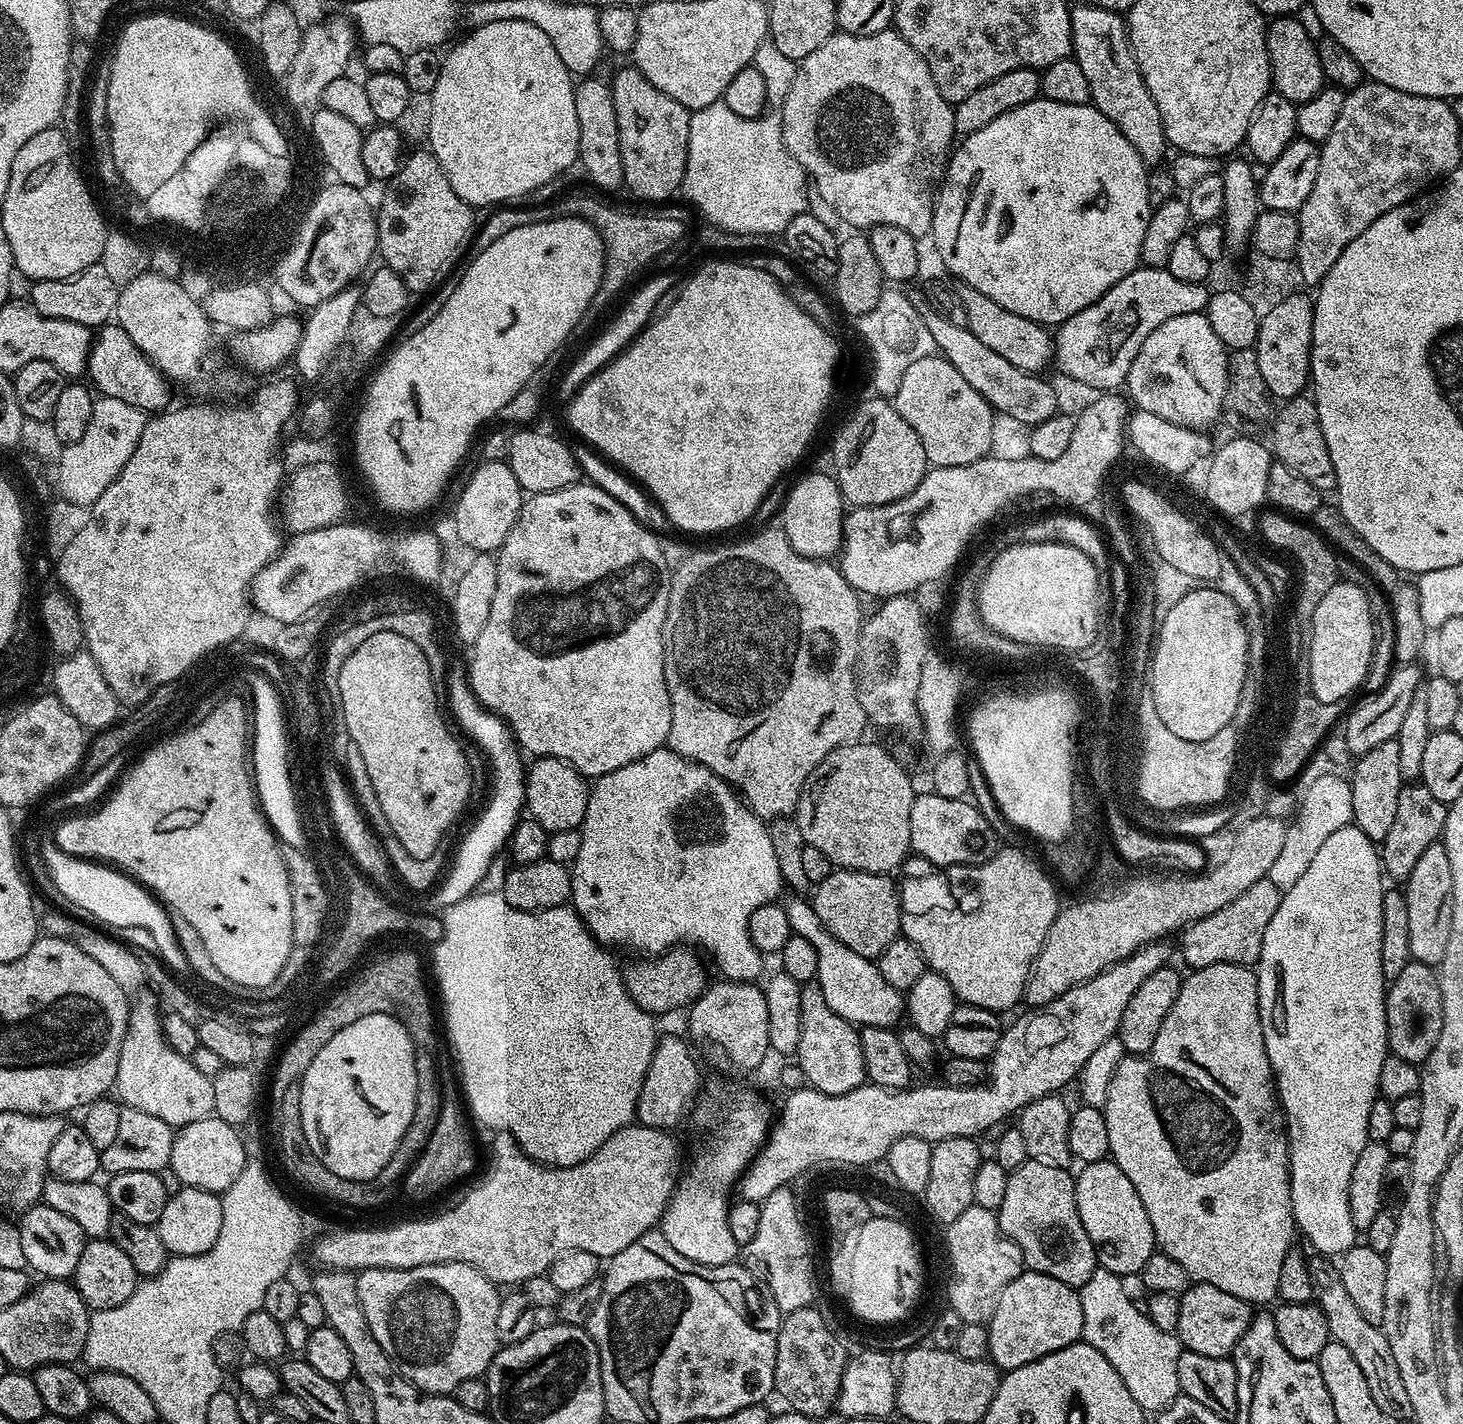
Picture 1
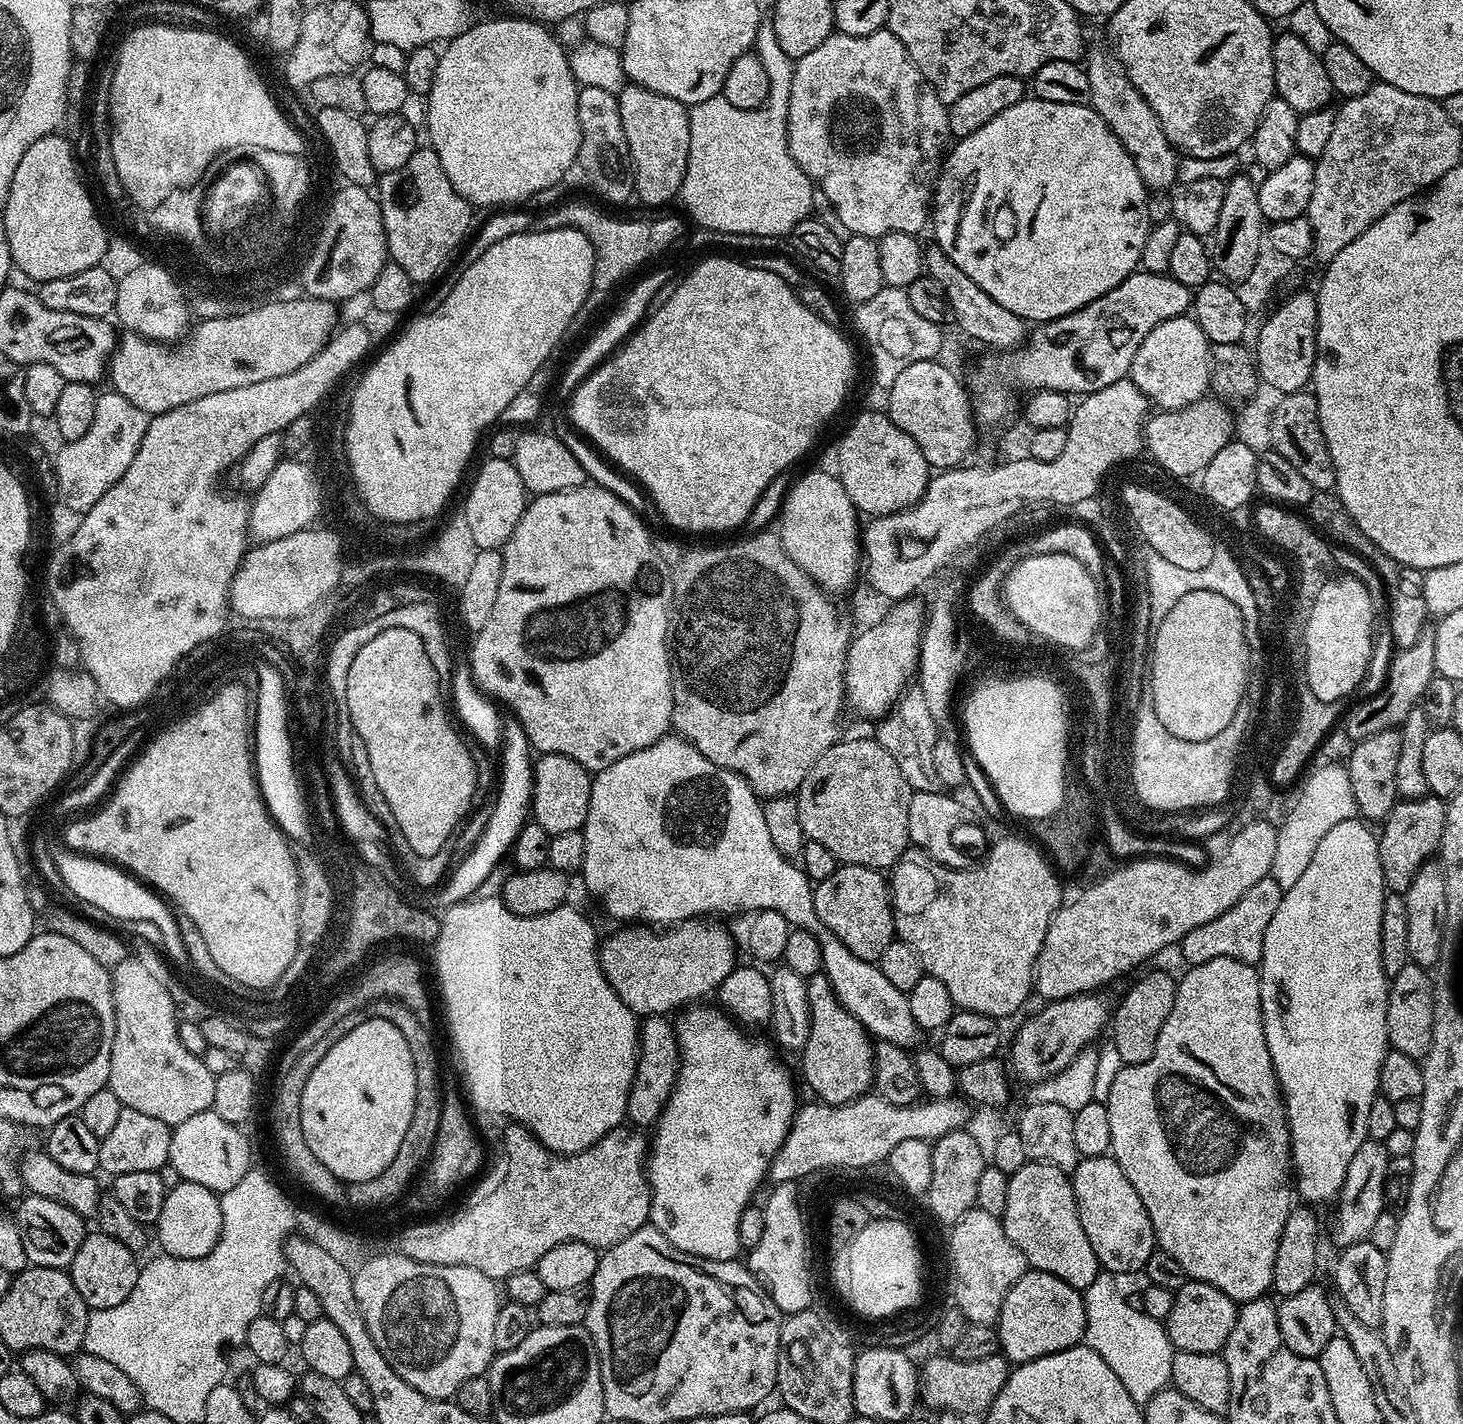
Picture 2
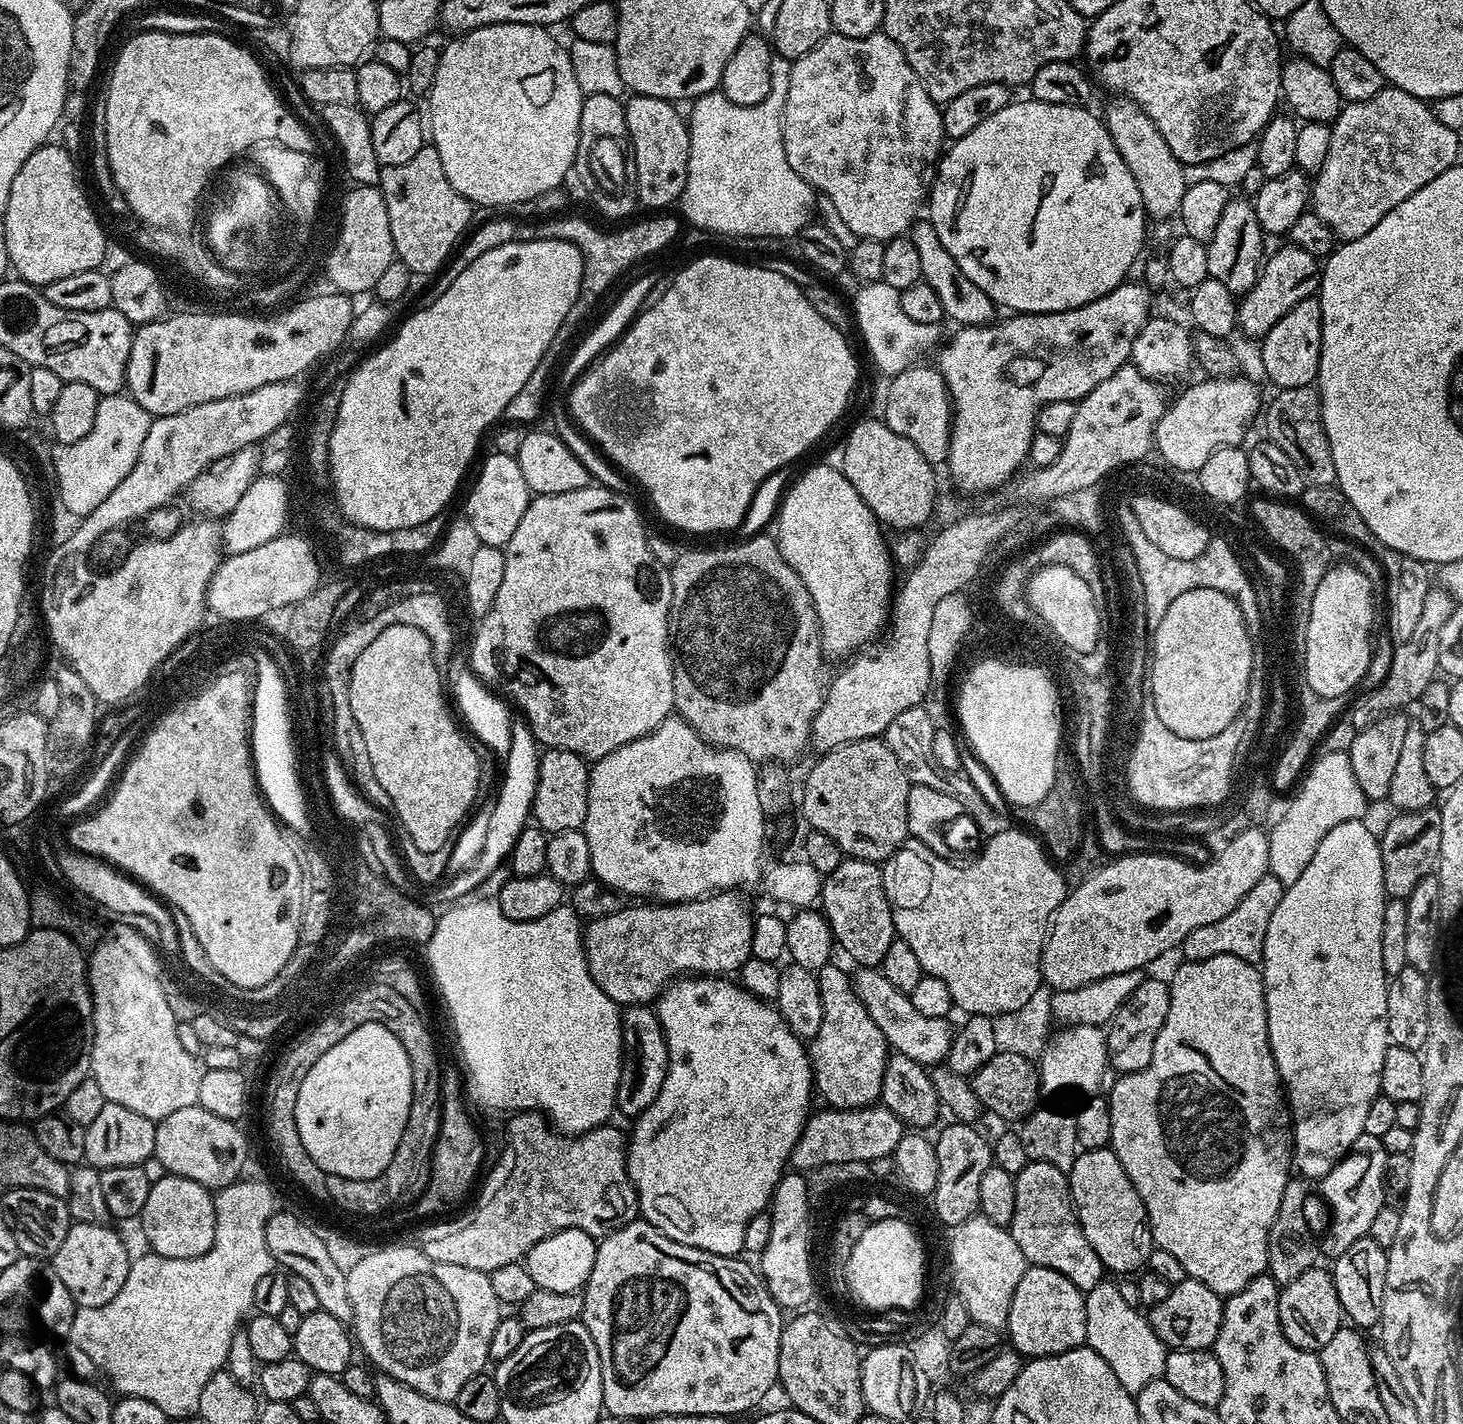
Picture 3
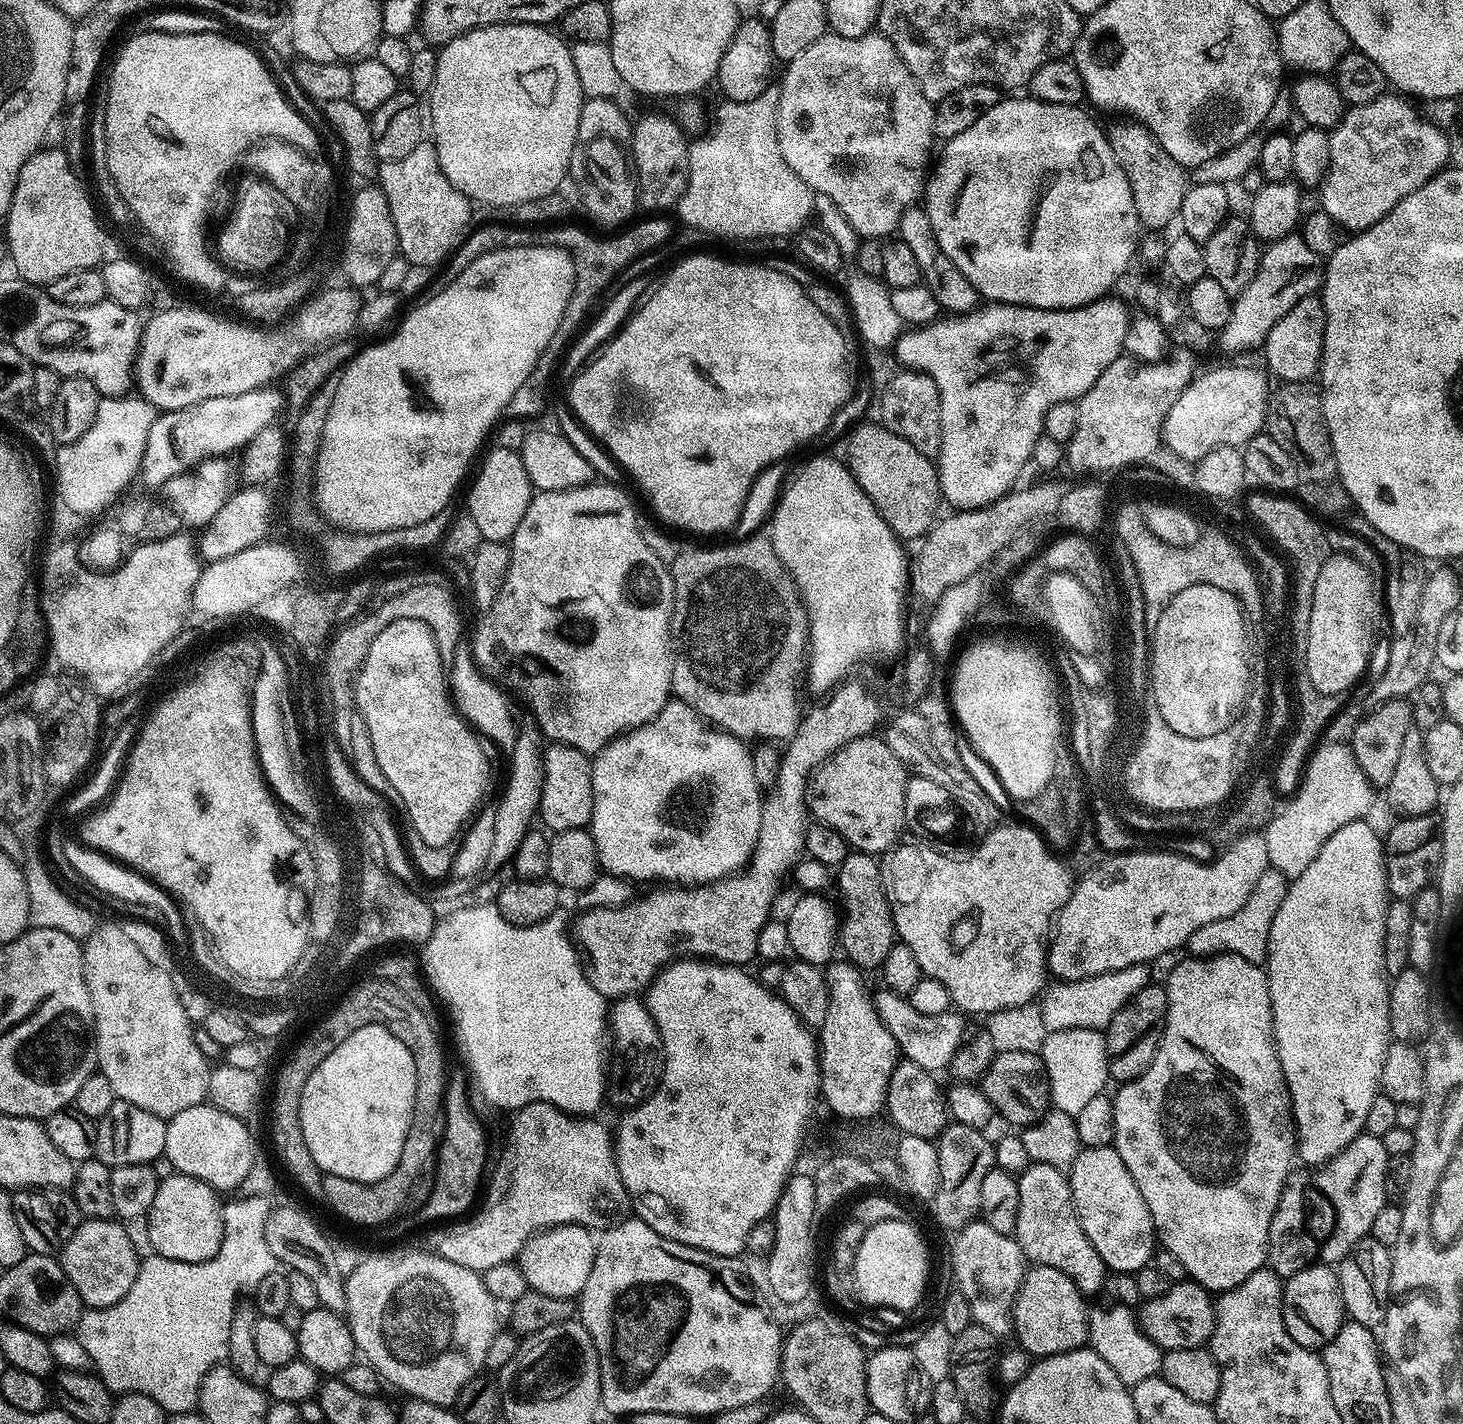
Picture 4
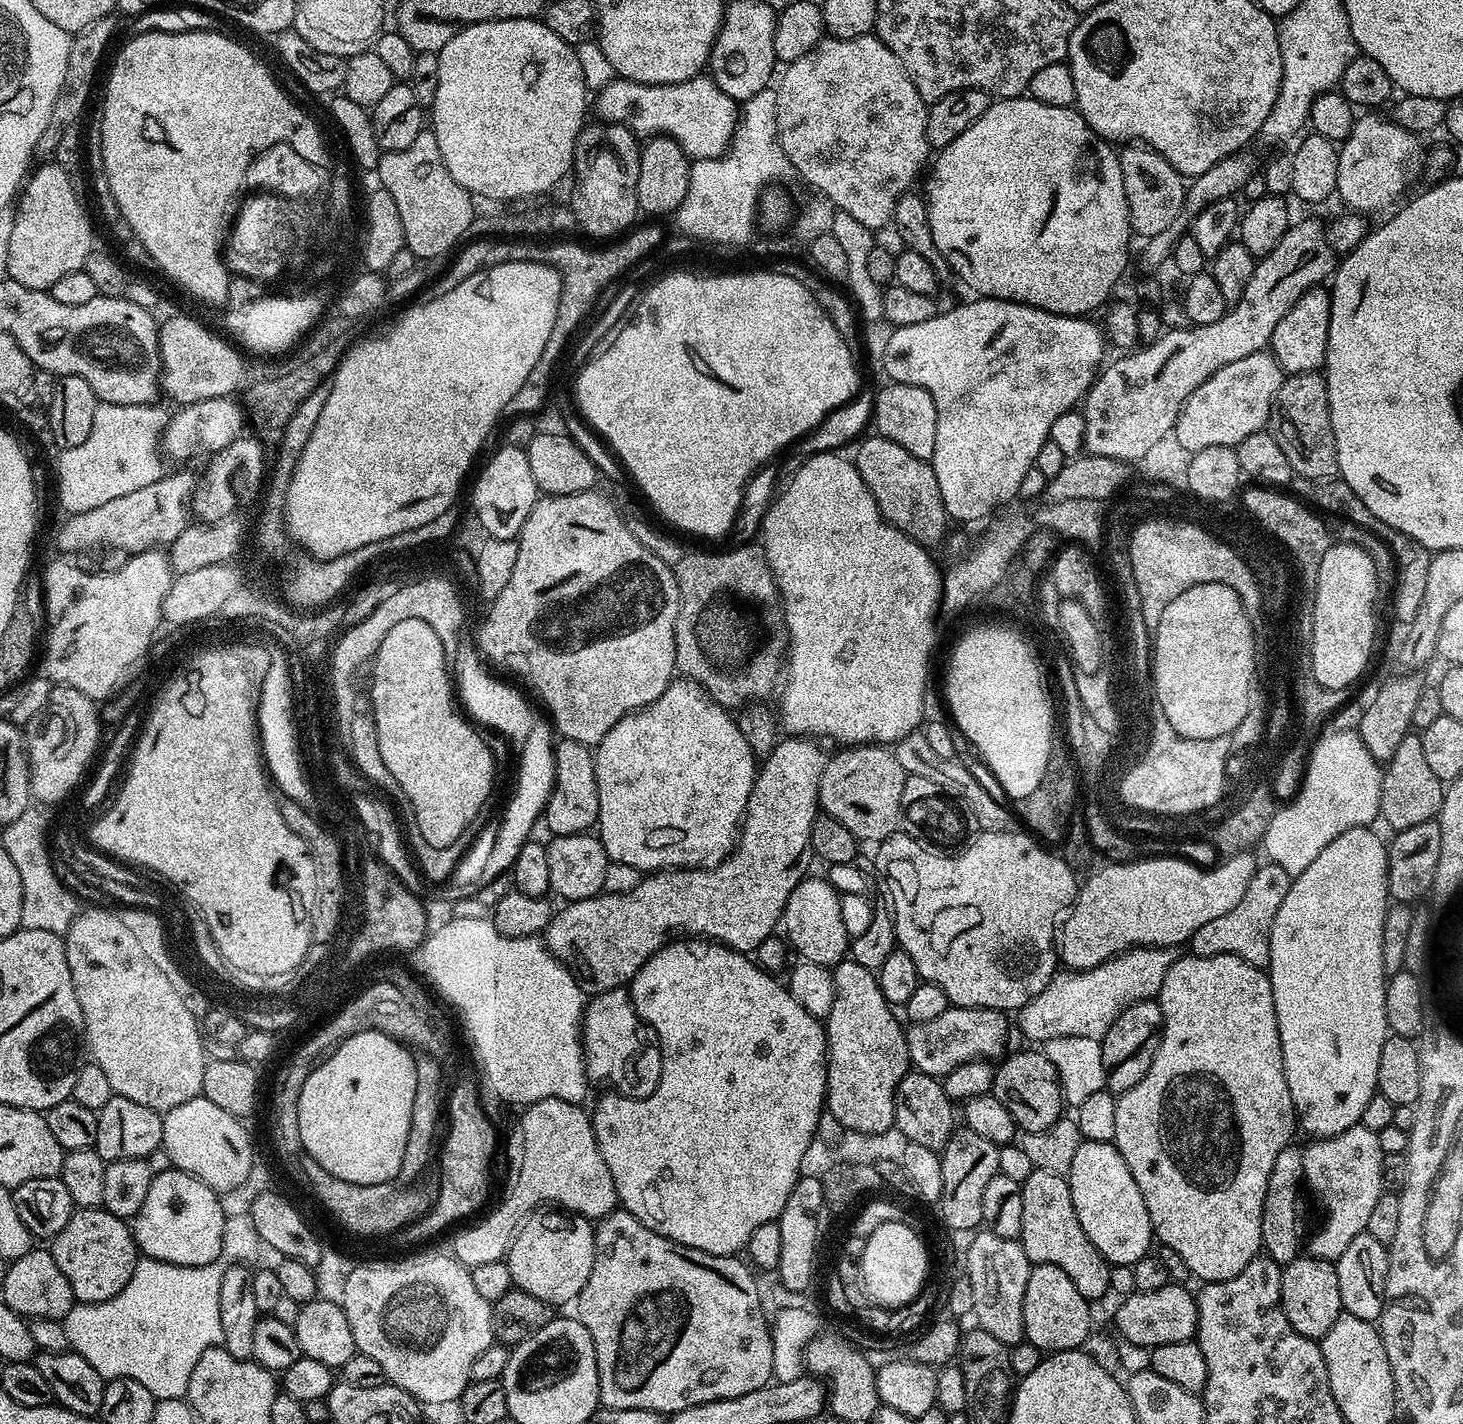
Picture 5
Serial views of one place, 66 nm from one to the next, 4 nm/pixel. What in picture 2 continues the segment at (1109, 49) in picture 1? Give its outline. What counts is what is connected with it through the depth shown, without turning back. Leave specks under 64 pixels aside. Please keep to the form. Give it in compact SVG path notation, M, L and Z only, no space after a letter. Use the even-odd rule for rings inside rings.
M1107 51L1091 52L1086 56L1086 71L1090 78L1090 107L1099 114L1102 122L1106 122L1106 126L1110 126L1114 138L1126 146L1126 154L1134 158L1134 166L1138 166L1138 174L1142 174L1145 188L1156 193L1171 184L1175 185L1178 153L1166 138L1162 122L1158 122L1158 114L1154 114L1150 102L1138 94L1134 82L1130 82L1123 68Z

